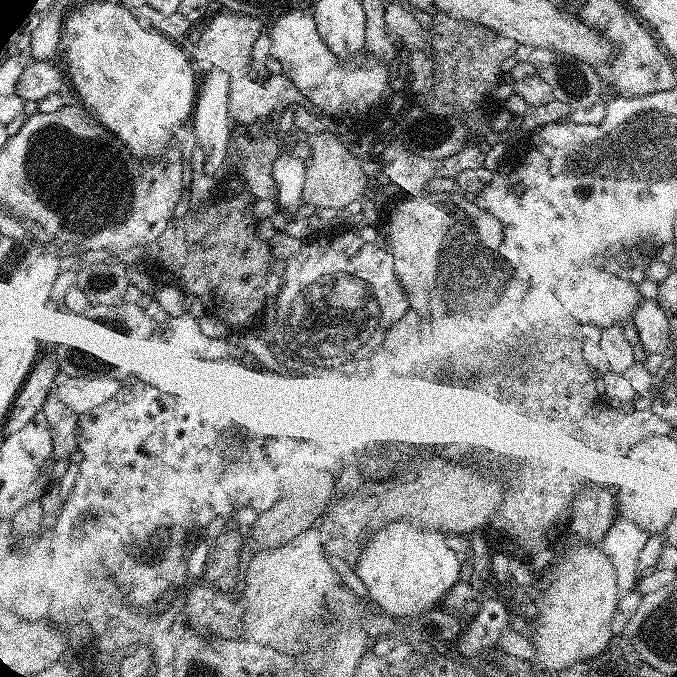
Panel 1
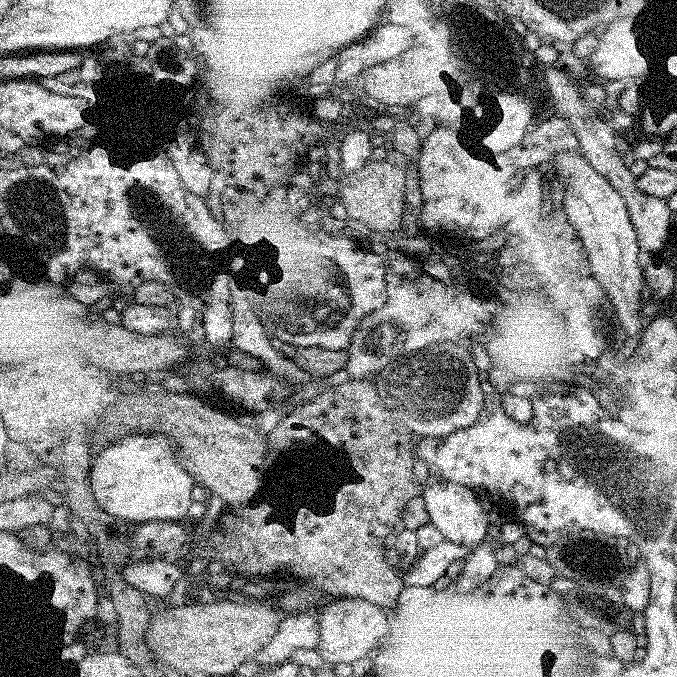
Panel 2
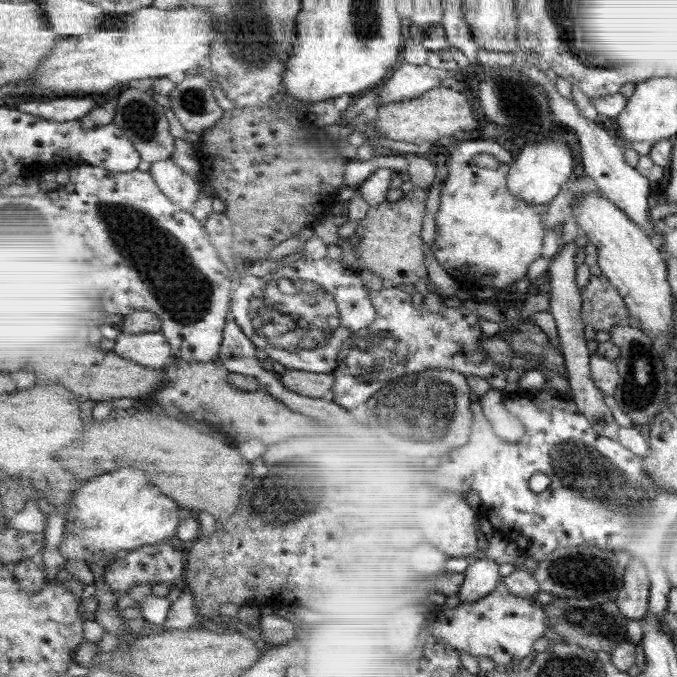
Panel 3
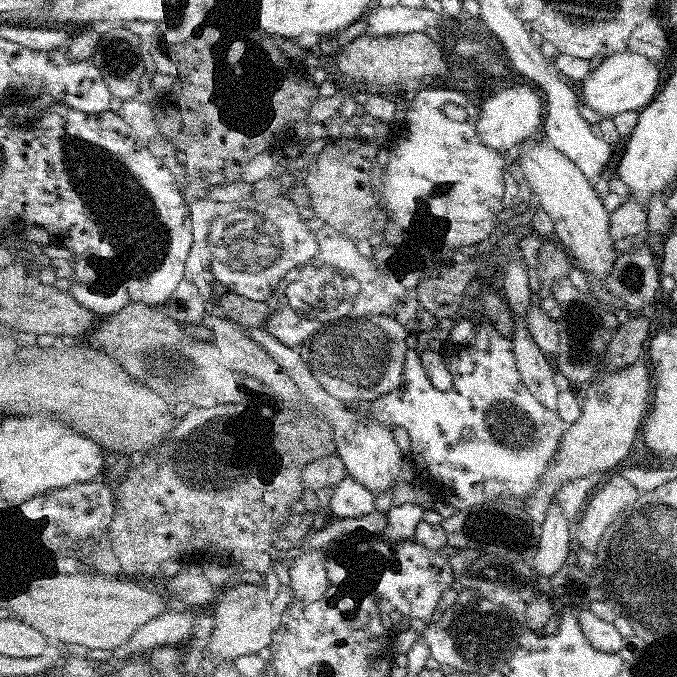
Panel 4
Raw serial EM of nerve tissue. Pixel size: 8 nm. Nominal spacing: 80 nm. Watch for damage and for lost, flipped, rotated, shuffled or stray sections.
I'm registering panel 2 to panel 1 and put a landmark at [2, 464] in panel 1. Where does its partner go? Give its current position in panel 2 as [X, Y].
[26, 97]

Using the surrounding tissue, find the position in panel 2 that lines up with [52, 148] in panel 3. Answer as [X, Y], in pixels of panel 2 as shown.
[65, 120]

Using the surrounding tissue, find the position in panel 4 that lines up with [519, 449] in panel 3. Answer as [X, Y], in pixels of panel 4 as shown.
[452, 401]

